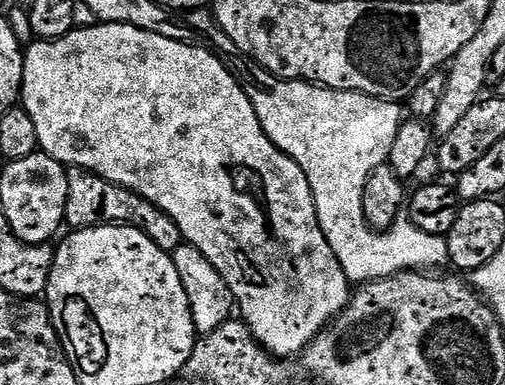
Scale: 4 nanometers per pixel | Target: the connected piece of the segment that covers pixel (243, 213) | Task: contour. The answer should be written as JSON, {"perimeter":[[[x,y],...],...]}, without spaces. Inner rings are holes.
{"perimeter":[[[118,21],[93,24],[87,29],[75,27],[68,35],[55,41],[35,40],[25,46],[20,105],[28,111],[28,115],[32,115],[39,150],[62,165],[87,169],[89,173],[114,185],[131,189],[133,193],[139,193],[144,200],[151,201],[162,212],[167,213],[172,223],[180,227],[185,244],[195,245],[206,256],[208,263],[212,263],[212,267],[220,271],[224,283],[228,283],[241,320],[245,321],[258,344],[278,359],[290,357],[293,353],[301,354],[318,336],[318,332],[325,329],[350,304],[352,296],[352,283],[344,275],[332,247],[328,247],[324,231],[320,231],[312,187],[304,171],[300,171],[298,164],[287,153],[281,153],[268,139],[264,127],[260,127],[260,119],[244,86],[227,71],[221,57],[203,46],[191,45],[189,41],[164,39],[164,35],[144,31],[135,25],[122,25]]]}

